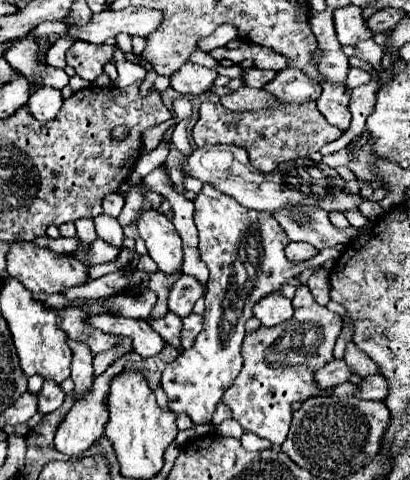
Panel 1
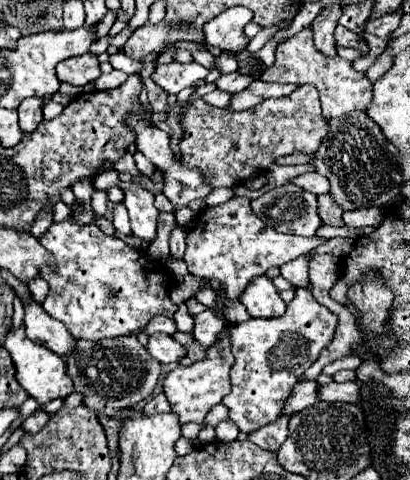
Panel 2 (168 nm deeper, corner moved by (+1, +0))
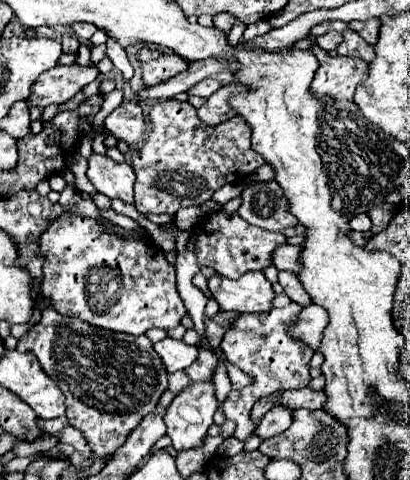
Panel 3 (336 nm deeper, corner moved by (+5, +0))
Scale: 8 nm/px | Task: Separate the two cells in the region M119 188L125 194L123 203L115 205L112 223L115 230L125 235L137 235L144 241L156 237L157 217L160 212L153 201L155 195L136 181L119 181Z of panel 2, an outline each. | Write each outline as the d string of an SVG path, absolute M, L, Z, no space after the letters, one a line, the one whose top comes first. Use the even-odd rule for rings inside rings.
M119 181L118 185L125 194L123 204L128 212L132 235L154 242L157 217L160 215L153 205L155 195L136 181Z
M119 202L119 205L115 205L115 209L113 209L113 213L114 214L113 214L112 223L115 227L115 230L125 235L132 235L130 220L125 205Z

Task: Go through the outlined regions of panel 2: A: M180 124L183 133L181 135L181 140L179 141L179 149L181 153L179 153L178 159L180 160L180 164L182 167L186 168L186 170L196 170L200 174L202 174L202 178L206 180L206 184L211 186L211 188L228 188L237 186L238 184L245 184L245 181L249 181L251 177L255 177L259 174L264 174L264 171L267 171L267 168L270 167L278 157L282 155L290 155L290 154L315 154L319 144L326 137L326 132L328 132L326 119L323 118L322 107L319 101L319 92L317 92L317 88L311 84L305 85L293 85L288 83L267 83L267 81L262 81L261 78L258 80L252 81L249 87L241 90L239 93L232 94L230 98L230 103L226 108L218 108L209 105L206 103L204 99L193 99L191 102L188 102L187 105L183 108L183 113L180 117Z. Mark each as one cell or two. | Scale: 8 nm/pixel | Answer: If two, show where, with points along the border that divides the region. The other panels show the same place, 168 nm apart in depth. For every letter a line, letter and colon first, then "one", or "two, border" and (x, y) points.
A: two, border (298, 86), (285, 96), (270, 97), (246, 109), (234, 111), (226, 107)

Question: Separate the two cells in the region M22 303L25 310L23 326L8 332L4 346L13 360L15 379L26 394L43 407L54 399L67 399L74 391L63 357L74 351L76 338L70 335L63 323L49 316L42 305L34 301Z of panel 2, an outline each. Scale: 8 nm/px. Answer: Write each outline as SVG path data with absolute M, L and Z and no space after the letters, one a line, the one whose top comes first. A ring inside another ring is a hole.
M23 301L22 303L25 310L23 317L24 333L29 339L32 339L34 343L42 347L47 347L47 349L62 357L74 351L76 338L70 335L69 330L67 330L63 323L57 322L57 319L49 316L45 309L43 309L43 306L34 301Z
M24 326L10 330L4 341L5 350L13 360L15 379L25 389L26 394L43 407L54 399L67 399L74 391L70 377L66 374L63 357L53 351L34 343L24 333Z

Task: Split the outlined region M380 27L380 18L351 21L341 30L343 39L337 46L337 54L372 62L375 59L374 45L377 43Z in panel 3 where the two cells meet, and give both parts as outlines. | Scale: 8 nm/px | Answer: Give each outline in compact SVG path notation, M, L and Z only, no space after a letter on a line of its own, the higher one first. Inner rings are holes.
M380 18L368 19L368 21L351 21L348 24L350 30L357 31L360 38L365 39L369 45L376 45L381 27Z
M346 25L341 32L343 39L341 44L337 46L337 54L361 58L365 62L372 62L375 59L374 46L369 45L365 39L360 38L357 31L350 30L349 26Z

